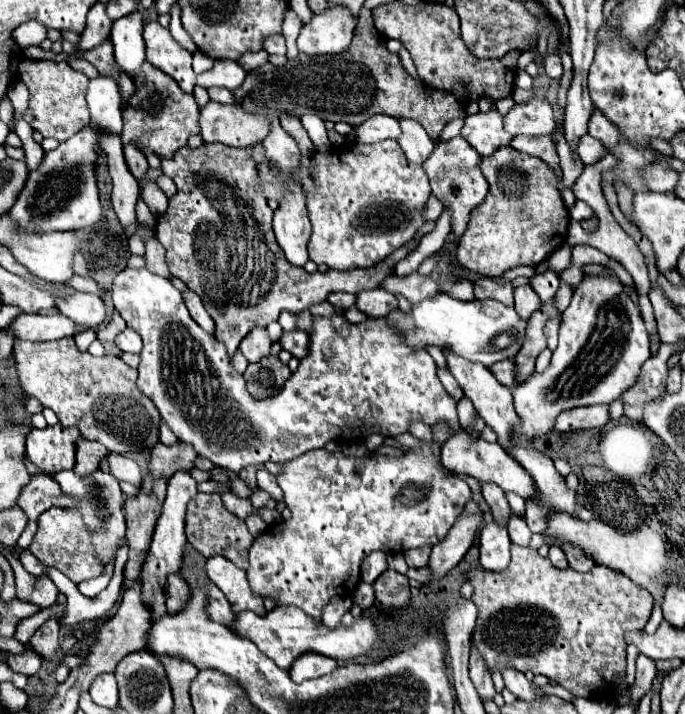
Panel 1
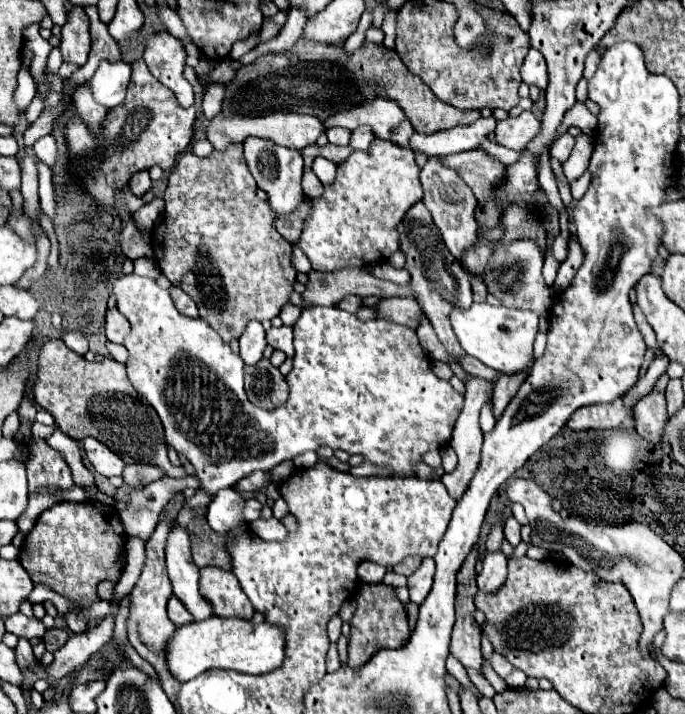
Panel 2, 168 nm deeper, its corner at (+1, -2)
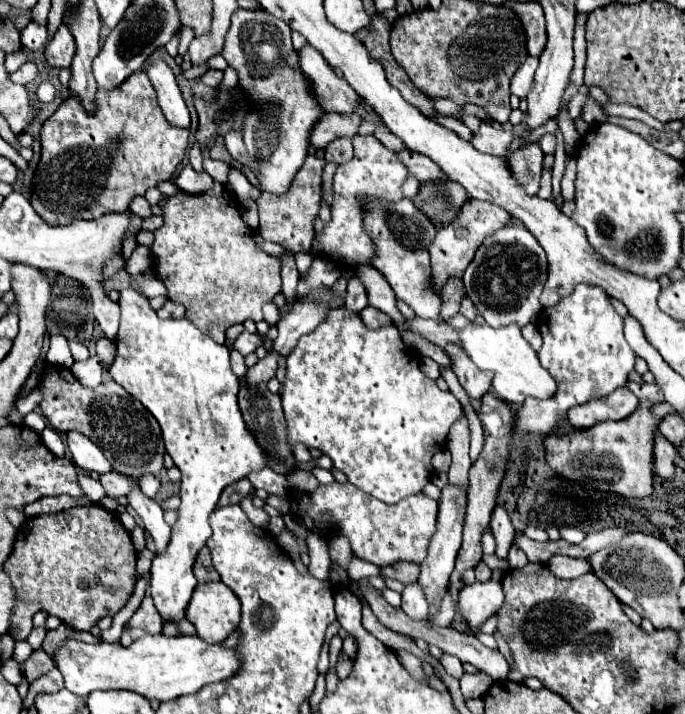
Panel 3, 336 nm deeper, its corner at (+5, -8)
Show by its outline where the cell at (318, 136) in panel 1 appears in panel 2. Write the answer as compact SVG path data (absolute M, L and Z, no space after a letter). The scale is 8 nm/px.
M317 157L315 159L315 163L313 163L313 171L315 171L315 175L321 179L321 183L323 185L327 185L329 181L333 181L333 177L335 177L335 163L333 161L327 161L325 157Z

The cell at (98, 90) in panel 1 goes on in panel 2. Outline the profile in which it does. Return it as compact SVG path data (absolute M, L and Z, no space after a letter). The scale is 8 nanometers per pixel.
M103 61L95 75L87 81L93 97L97 103L105 107L117 107L125 99L125 89L131 77L129 63L109 63Z

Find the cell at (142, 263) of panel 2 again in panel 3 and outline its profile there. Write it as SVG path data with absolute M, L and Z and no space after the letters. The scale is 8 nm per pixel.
M157 277L145 279L141 287L143 287L143 293L145 293L149 299L153 299L153 297L157 297L157 295L167 297L167 289L165 289L165 285L163 285L163 283L161 283Z

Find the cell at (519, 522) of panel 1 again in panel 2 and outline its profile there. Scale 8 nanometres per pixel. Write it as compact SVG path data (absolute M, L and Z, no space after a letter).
M509 517L509 519L505 521L505 539L507 539L513 547L517 547L517 545L521 543L521 525L515 521L515 517Z

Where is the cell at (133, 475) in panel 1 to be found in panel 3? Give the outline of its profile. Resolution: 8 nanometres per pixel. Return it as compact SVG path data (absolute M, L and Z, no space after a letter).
M69 431L67 443L69 443L69 451L73 455L73 463L77 467L81 467L83 471L87 471L87 473L111 471L111 465L105 459L105 455L101 453L101 449L95 443L91 443L85 435L81 435L77 431Z

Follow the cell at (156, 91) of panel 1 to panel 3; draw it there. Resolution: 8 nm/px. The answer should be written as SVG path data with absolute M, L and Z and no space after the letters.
M145 71L129 75L119 87L101 89L97 87L93 115L81 105L77 95L71 95L63 105L43 123L41 161L35 169L31 183L31 205L35 213L49 225L69 225L75 219L99 219L109 211L123 211L129 207L133 197L145 195L149 187L157 187L161 181L173 179L177 165L183 161L187 151L189 131L169 127L165 115L157 107L155 89L149 83Z

